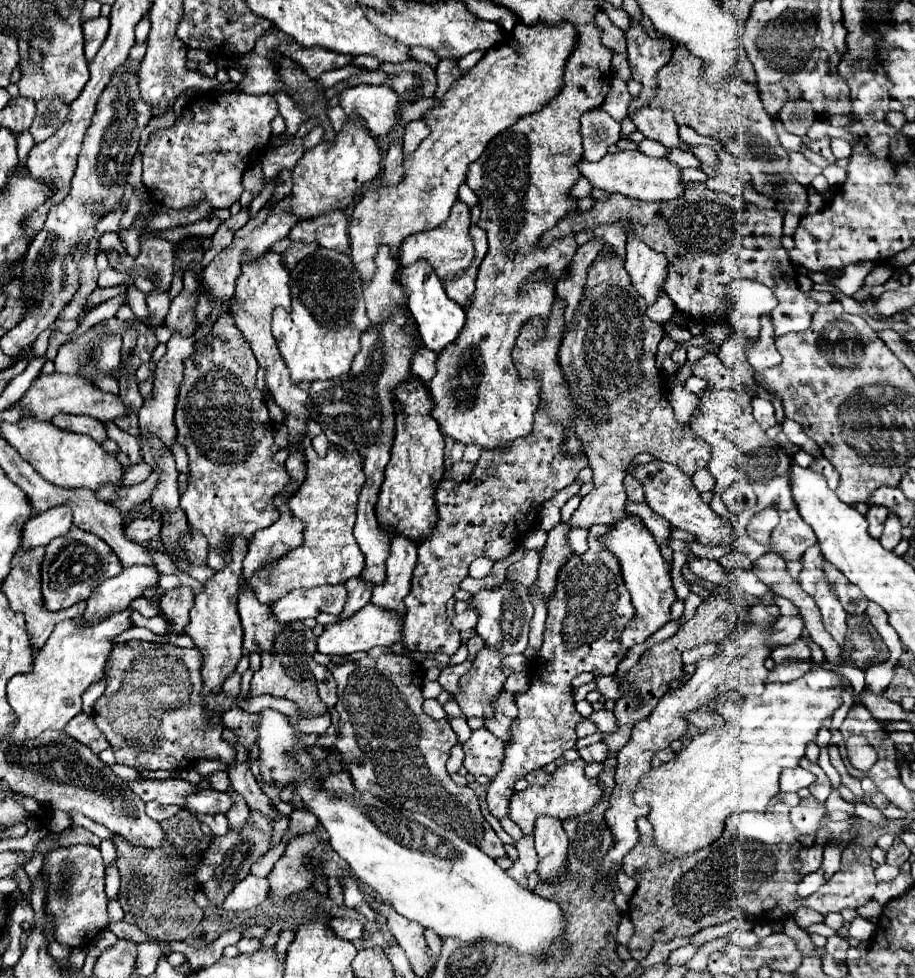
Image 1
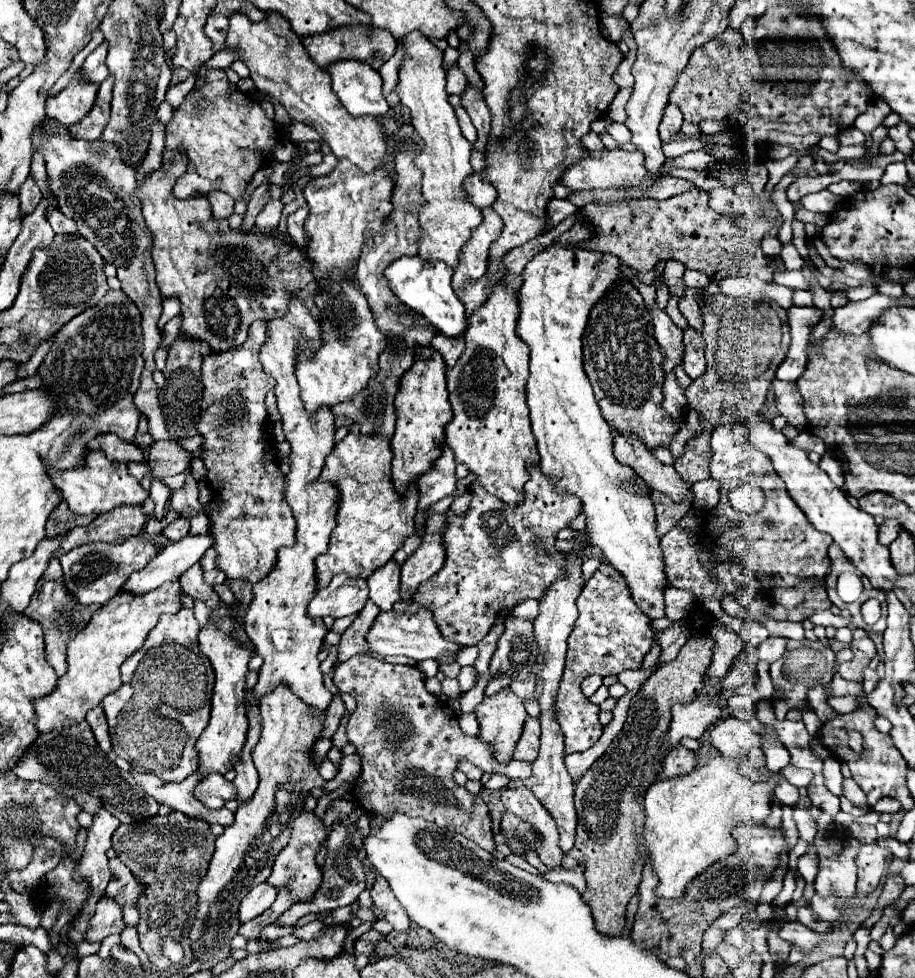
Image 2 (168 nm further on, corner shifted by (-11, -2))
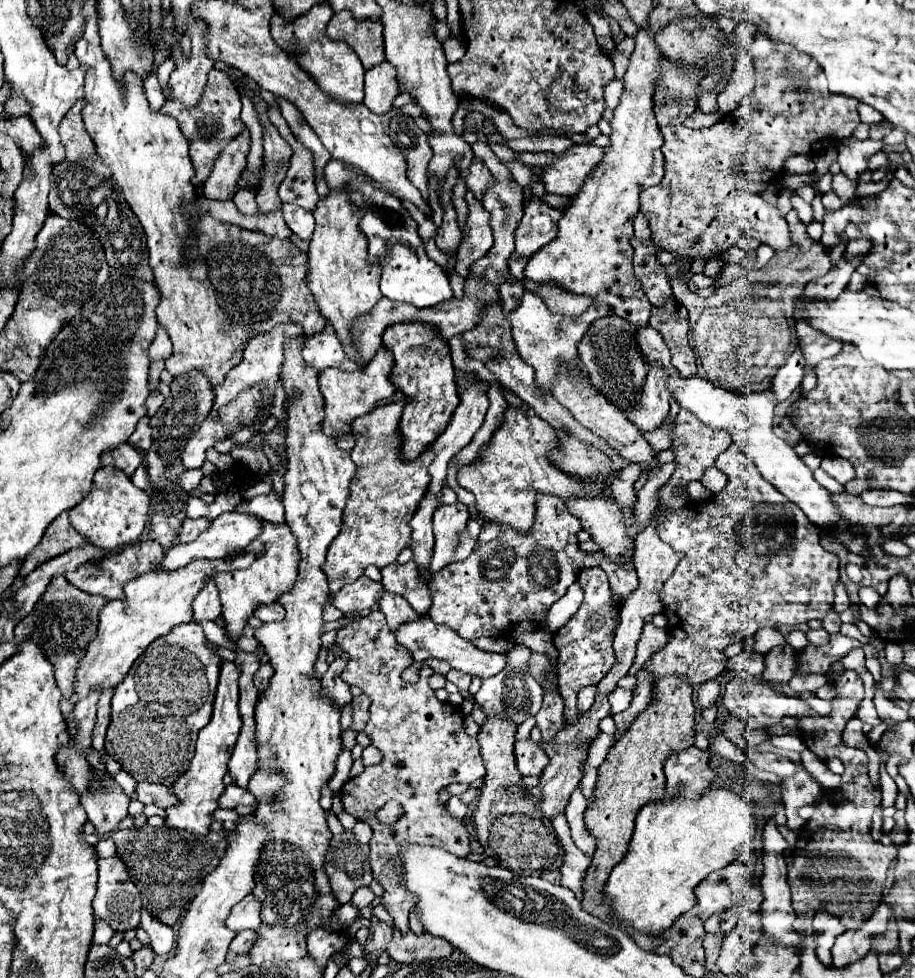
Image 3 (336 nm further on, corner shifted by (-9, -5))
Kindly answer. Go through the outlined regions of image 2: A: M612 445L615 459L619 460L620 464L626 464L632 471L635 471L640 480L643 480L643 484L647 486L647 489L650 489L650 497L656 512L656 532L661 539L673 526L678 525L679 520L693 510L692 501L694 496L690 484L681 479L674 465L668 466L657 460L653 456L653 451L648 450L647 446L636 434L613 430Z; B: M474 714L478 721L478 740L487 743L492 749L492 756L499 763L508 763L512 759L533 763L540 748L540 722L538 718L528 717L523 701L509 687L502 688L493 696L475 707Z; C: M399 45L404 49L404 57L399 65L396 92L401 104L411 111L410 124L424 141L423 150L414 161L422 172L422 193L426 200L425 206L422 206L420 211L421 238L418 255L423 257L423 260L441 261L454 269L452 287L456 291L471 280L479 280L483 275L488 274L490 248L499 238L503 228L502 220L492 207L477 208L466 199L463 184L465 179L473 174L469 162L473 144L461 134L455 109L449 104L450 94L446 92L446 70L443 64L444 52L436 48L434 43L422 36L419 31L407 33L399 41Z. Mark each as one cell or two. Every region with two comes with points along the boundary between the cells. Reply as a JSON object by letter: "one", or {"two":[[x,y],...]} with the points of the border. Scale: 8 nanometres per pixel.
{"A":{"two":[[650,491],[662,491],[675,501],[683,499],[691,501]]},"B":{"two":[[528,717],[524,721],[522,731],[516,741],[513,750],[514,758]]},"C":{"two":[[480,208],[481,221],[471,231],[470,238],[460,249],[454,268]]}}

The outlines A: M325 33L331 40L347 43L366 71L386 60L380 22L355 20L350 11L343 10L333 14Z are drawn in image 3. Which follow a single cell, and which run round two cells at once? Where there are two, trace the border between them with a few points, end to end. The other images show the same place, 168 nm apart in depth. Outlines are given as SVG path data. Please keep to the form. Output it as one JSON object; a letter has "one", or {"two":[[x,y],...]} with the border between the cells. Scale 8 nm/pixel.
{"A":"one"}

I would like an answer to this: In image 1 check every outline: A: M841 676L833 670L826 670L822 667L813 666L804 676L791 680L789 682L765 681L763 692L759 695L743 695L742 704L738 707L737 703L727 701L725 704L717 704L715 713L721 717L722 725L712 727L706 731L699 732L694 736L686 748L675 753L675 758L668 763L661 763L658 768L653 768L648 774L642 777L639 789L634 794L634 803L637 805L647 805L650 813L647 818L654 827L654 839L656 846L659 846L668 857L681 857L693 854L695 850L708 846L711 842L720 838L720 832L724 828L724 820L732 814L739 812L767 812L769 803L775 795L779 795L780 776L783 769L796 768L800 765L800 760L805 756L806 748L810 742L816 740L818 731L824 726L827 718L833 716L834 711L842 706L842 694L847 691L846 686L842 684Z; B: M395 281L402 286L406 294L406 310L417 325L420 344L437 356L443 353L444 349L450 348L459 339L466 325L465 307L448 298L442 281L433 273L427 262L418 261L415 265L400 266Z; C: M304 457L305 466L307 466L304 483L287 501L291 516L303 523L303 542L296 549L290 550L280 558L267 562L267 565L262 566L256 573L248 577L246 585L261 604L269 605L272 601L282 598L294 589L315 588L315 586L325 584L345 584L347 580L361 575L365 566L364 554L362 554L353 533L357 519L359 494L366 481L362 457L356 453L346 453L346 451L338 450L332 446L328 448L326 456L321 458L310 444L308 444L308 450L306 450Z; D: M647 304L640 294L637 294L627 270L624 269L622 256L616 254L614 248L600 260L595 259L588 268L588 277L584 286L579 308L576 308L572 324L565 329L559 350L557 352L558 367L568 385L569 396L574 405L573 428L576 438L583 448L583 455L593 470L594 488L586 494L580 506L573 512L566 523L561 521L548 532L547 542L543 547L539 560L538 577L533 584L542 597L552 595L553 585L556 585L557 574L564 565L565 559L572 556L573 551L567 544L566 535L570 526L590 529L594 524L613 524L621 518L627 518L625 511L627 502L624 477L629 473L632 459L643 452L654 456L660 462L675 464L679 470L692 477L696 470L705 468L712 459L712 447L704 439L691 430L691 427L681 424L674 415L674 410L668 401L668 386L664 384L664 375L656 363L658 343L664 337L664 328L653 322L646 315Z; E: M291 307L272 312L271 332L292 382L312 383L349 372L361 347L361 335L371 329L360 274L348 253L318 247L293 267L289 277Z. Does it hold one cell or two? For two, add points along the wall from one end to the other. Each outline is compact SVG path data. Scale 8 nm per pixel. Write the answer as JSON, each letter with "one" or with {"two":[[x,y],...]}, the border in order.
{"A":"one","B":"one","C":"one","D":"one","E":"one"}

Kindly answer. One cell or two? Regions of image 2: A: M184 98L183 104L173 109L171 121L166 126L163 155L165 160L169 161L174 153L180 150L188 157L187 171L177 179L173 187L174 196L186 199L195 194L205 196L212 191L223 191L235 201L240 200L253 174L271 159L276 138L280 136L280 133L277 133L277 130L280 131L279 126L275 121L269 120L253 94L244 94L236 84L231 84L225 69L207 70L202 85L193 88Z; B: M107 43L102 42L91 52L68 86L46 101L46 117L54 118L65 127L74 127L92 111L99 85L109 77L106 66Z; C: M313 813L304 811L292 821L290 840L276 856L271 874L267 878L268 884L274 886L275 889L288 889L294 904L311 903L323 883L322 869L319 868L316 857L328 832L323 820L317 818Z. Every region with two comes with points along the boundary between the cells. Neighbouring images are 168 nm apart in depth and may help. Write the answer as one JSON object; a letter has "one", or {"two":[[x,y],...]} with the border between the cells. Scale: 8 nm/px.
{"A":"one","B":{"two":[[79,72],[79,76],[85,82],[98,85]]},"C":"one"}

